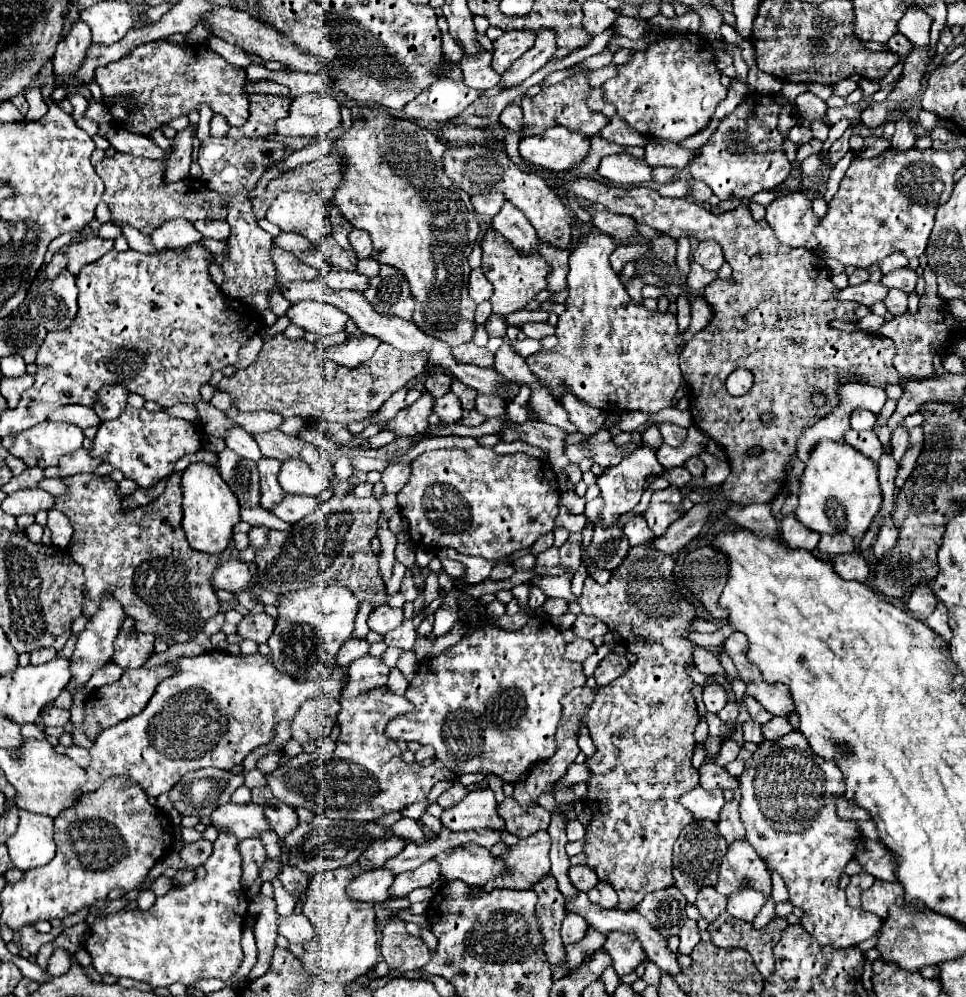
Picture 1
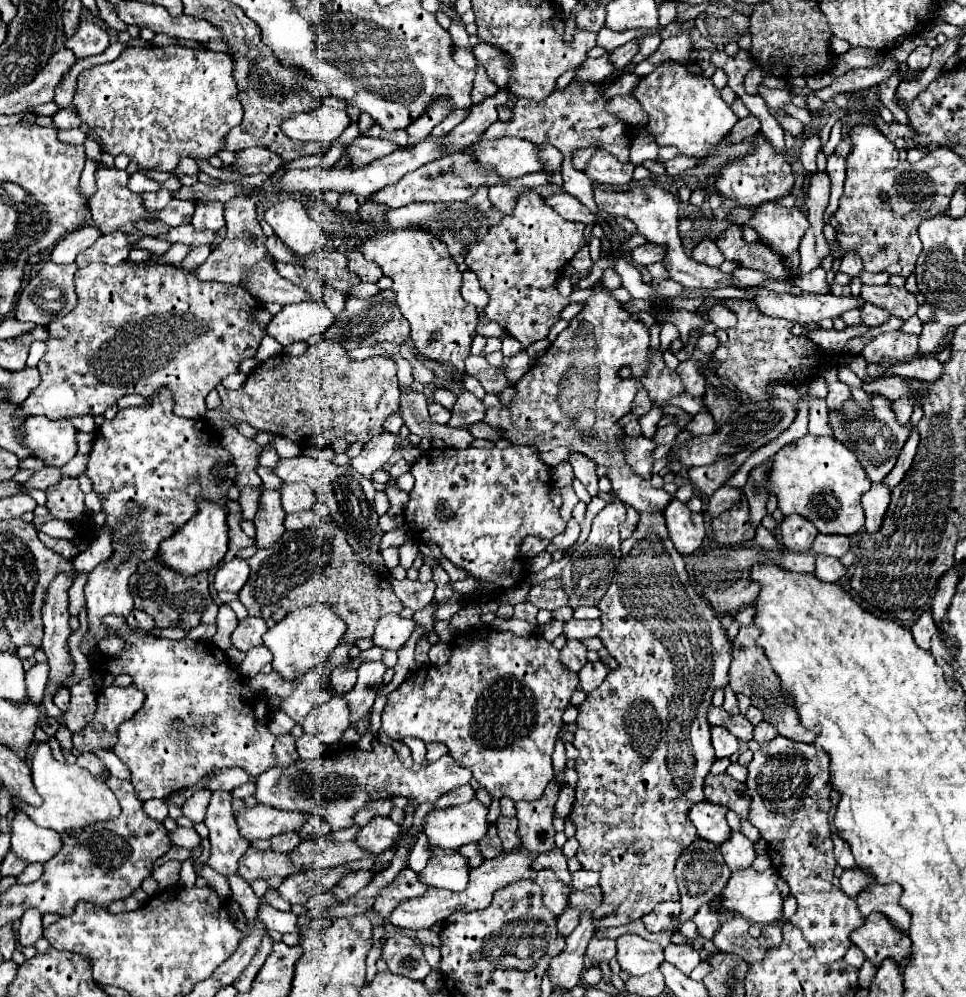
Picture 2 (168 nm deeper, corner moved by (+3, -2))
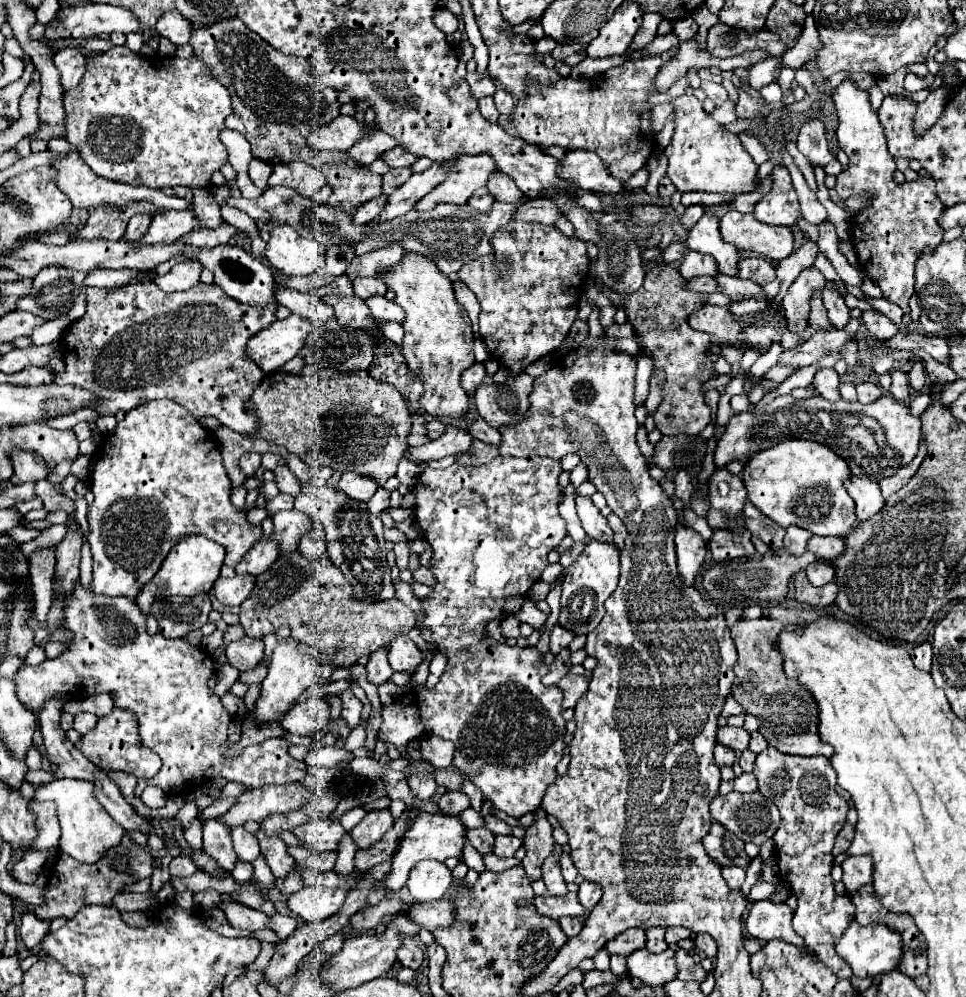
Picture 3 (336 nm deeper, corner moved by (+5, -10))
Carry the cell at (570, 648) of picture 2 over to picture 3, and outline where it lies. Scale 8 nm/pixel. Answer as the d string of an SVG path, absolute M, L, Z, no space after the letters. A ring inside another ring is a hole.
M562 649L562 651L556 655L556 659L552 661L548 675L542 677L542 683L546 683L546 685L556 685L564 675L568 675L570 665L572 665L572 663L570 663L570 651L568 651L568 649Z

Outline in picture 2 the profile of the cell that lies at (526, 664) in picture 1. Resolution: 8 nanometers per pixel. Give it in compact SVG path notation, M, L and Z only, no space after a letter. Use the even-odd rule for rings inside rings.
M472 631L468 635L462 633L452 647L454 651L448 663L440 667L420 667L388 695L382 713L382 731L392 741L418 737L424 743L444 743L448 755L456 759L456 763L468 767L480 787L492 797L510 797L512 801L538 799L544 787L554 779L552 751L562 713L578 687L578 673L564 667L560 651L540 633L518 637L510 631Z

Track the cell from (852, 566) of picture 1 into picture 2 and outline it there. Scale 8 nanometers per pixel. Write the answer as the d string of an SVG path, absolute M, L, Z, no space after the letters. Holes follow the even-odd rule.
M816 555L816 577L828 583L836 583L840 579L846 577L848 569L840 563L840 559L836 557L828 557L828 555Z

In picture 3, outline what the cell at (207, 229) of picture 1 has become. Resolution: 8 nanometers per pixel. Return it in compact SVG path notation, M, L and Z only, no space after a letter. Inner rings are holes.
M126 45L112 47L104 53L94 53L86 57L86 73L74 91L64 95L66 111L66 139L90 165L90 169L110 181L128 185L146 185L154 189L186 185L194 187L194 213L202 227L218 227L222 223L220 207L212 197L210 177L226 161L228 153L220 141L220 131L224 129L224 119L230 115L230 95L222 87L202 61L196 57L178 59L154 55L144 59L132 53Z

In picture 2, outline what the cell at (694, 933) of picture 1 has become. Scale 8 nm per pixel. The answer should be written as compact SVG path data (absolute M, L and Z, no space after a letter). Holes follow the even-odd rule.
M668 945L664 949L664 957L668 963L676 965L684 975L690 975L690 971L700 963L700 955L692 945Z

